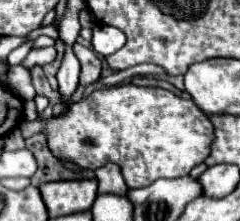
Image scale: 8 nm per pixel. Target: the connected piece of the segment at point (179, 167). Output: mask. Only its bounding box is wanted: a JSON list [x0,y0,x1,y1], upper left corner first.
[19,84,213,188]

